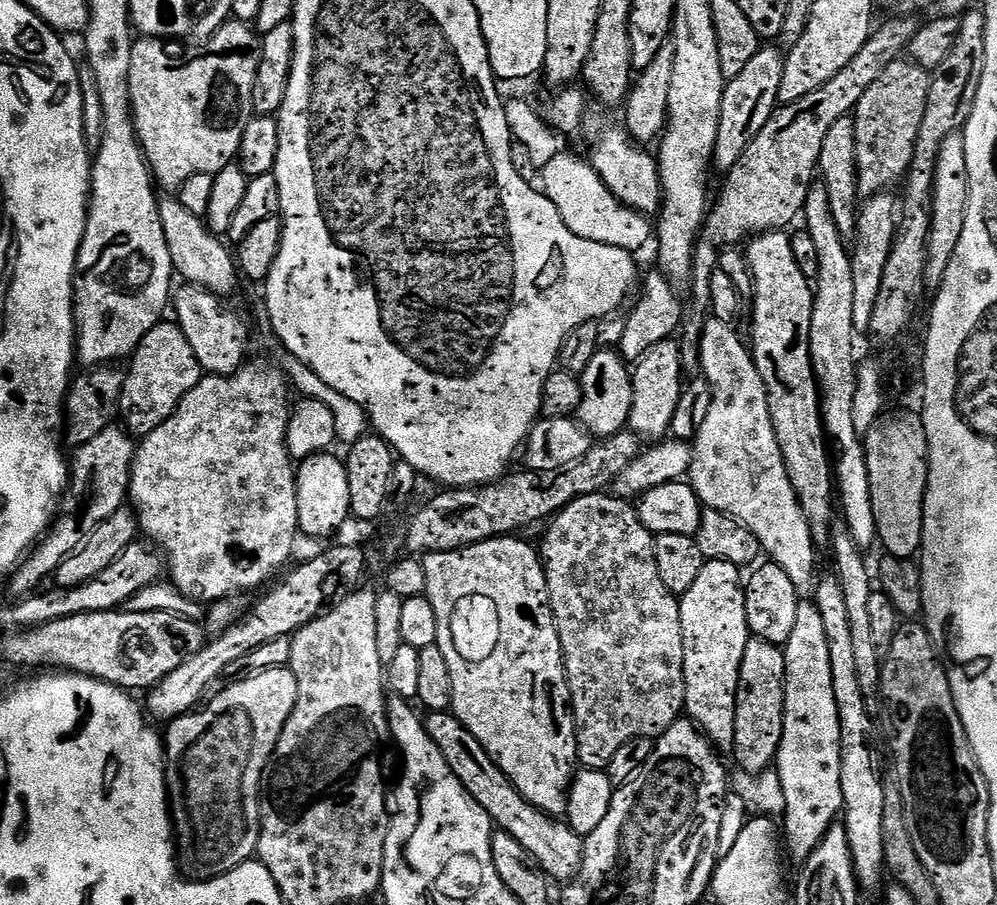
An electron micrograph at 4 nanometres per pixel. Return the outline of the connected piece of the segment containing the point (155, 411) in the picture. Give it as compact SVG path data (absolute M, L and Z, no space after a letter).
M161 322L153 326L132 353L130 363L132 365L126 368L120 411L124 414L136 412L129 418L127 427L133 437L143 438L158 430L158 426L174 414L182 398L198 386L202 369L190 342L186 342L186 334L182 334L175 322Z

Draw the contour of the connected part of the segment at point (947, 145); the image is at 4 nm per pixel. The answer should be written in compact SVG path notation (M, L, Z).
M957 134L942 142L942 150L936 163L936 187L932 189L932 230L926 276L929 281L944 279L950 258L962 238L962 226L966 222L966 202L968 201L968 171L966 170L966 146L963 135Z

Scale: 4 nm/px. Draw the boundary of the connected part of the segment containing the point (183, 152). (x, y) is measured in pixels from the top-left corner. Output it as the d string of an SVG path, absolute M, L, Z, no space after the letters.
M229 19L222 27L203 41L204 44L193 56L188 56L184 61L178 57L171 56L163 39L154 36L144 36L137 39L132 46L130 54L130 98L132 99L132 122L136 125L136 139L140 141L140 146L144 154L145 161L154 177L155 183L161 189L165 188L165 193L179 193L181 186L186 182L186 178L194 178L194 174L210 174L215 176L221 172L226 165L233 163L240 155L242 146L242 134L246 126L250 123L254 115L252 99L254 98L254 82L258 78L258 66L262 62L262 40L257 29L251 23Z

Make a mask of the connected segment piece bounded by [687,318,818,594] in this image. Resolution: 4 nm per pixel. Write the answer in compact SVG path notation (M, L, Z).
M708 318L705 319L704 330L700 333L699 371L712 388L712 401L710 410L706 413L706 420L702 422L702 428L698 430L692 444L692 465L688 470L687 479L705 509L724 512L736 520L741 520L758 538L767 559L786 570L797 592L808 594L813 591L814 581L818 576L815 552L817 549L814 547L812 531L786 474L782 450L778 446L778 438L774 434L770 418L770 406L762 374L758 374L758 366L749 345L740 341L740 336L734 329L732 324Z

